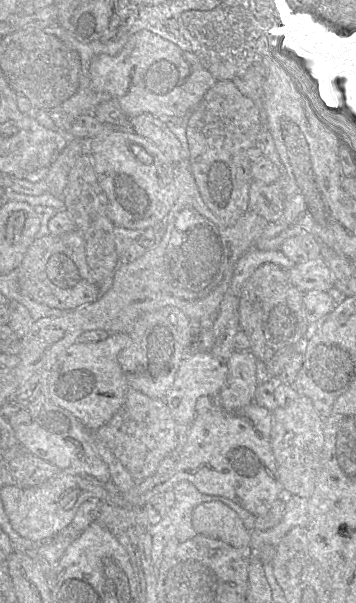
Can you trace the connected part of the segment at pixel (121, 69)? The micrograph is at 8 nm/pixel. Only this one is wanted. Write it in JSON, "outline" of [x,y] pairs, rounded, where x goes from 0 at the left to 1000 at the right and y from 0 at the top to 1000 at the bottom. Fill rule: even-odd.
{"outline":[[[419,48],[374,58],[323,93],[270,93],[253,109],[261,143],[329,163],[360,192],[424,187],[441,194],[522,194],[615,134],[590,116],[593,91],[576,76],[556,85],[511,81],[494,70]]]}

